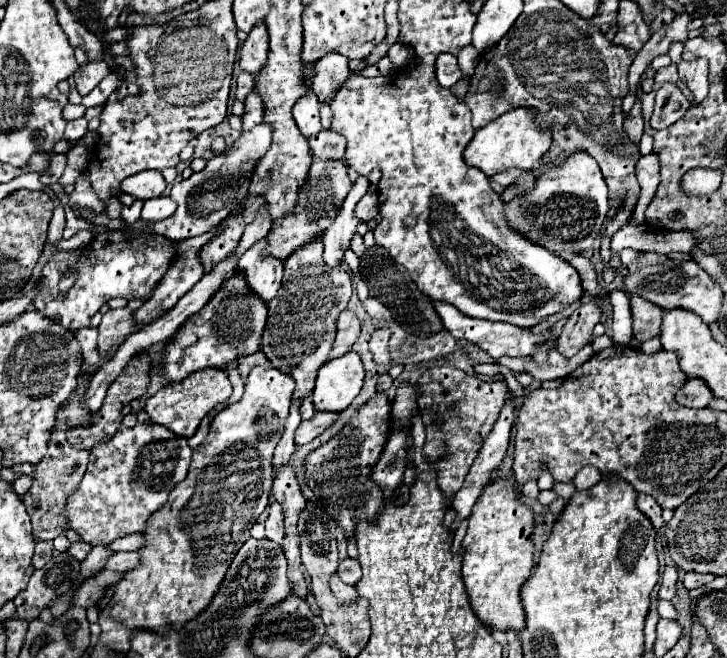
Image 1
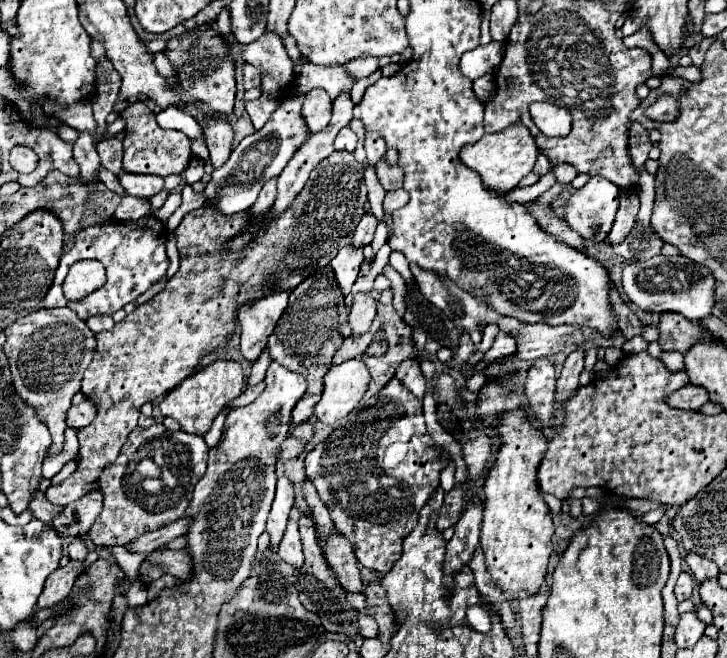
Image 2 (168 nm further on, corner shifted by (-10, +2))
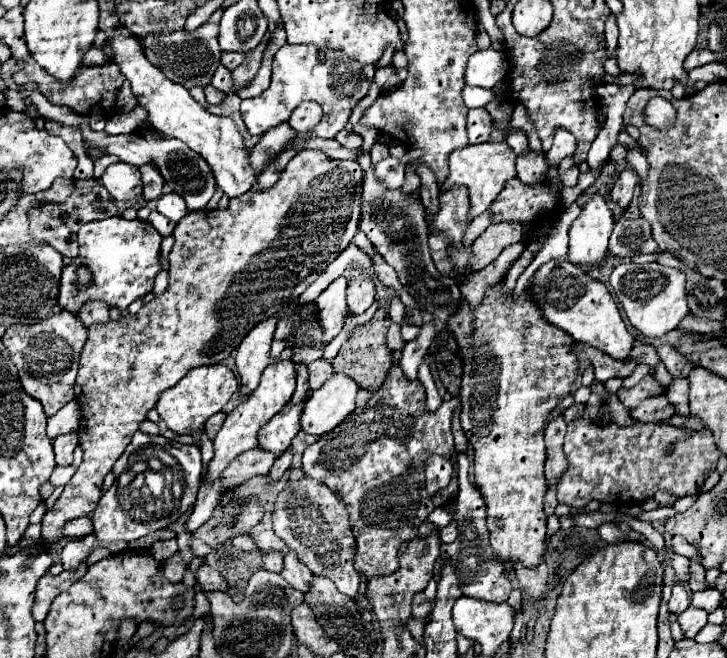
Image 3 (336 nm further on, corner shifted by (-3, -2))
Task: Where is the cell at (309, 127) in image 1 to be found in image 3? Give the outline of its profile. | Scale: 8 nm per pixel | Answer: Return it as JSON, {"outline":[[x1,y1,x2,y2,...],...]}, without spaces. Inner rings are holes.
{"outline":[[305,102,293,110,289,124,297,132,311,132,319,124,319,120,321,120,321,106,317,102]]}

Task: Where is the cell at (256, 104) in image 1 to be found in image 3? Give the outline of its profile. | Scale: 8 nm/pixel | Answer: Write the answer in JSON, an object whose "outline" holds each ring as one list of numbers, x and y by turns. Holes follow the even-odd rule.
{"outline":[[223,52,221,56,221,64,227,68,227,70,235,70,237,64,241,64,245,58,245,54,239,54,239,52]]}

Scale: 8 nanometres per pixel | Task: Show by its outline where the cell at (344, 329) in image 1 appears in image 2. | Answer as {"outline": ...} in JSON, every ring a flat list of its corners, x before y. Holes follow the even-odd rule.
{"outline":[[368,292,356,294,354,302,352,302,350,316,348,316,352,336,360,336,360,334,368,332,374,318,376,318,376,298,374,298,374,294,368,294]]}

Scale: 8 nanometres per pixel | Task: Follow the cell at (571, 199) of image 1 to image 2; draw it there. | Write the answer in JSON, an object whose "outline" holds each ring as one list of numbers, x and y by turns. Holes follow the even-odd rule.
{"outline":[[590,178,580,190,574,190,564,204,564,222,582,238,606,240,620,200,620,188,604,178]]}

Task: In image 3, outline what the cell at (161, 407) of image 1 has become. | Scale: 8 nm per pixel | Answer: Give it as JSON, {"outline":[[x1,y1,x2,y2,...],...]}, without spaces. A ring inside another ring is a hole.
{"outline":[[225,364,201,366,187,372,187,376,177,386,161,394,157,402,157,412,175,434,195,434,205,426,205,422,213,414,217,414,231,400,231,396,237,390,239,390,239,382,231,368,227,368]]}

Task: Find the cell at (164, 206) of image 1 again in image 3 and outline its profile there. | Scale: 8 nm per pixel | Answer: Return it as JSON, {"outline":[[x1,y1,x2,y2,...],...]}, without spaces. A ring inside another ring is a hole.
{"outline":[[169,192,169,194,163,194,159,200,157,200,157,206,155,210,159,214,163,214,165,218,169,218,171,222,179,222,189,210,185,206,185,200,181,196,177,196,175,192]]}

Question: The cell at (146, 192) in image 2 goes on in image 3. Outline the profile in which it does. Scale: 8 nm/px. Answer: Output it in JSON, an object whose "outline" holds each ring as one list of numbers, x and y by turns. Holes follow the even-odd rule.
{"outline":[[121,162,107,166,99,182,107,188,113,200,123,200,123,202,129,202,141,196,141,188,143,188,139,168,131,164,121,164]]}

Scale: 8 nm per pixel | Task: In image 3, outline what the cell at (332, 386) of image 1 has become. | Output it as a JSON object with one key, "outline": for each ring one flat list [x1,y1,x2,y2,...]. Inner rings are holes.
{"outline":[[333,374,305,402,301,414,301,430,313,436,323,436,339,426,353,410,359,386,349,376]]}

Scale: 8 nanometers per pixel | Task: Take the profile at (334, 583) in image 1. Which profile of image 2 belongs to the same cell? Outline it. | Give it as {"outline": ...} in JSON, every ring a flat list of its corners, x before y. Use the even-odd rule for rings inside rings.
{"outline":[[336,530,328,538,326,560,330,568,334,570,334,574,338,576,344,590,362,592,362,580,360,580,360,570,356,564,354,548,352,544,348,544,348,540,344,540,344,536,338,536]]}

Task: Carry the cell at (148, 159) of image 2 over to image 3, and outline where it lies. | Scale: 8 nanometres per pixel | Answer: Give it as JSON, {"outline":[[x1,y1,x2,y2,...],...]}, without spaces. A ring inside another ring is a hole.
{"outline":[[149,164,141,170,141,180,143,180,143,198,149,200,157,200,161,196,161,188,163,188,163,180,161,174,157,172,157,168,149,168]]}

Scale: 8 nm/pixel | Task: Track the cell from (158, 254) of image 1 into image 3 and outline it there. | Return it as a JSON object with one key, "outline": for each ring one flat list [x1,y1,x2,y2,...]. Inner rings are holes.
{"outline":[[115,216,83,224,79,230,79,256,69,266,65,266,61,274,59,306,77,314,85,300,99,298,109,306,117,306,121,312,125,312,131,302,153,290,155,276,161,272,159,246,161,236,151,226,151,222,125,220],[79,266,89,268,91,272,91,286,85,290,81,290,77,282,75,272]]}

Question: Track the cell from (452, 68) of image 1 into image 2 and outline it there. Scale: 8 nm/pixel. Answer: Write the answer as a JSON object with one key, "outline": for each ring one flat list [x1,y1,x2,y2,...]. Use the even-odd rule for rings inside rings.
{"outline":[[492,40,486,46,478,46,470,52,464,52,464,56,460,58,460,72,468,80,476,80,484,74,496,72,496,68,500,66,502,54,504,54,504,46]]}

